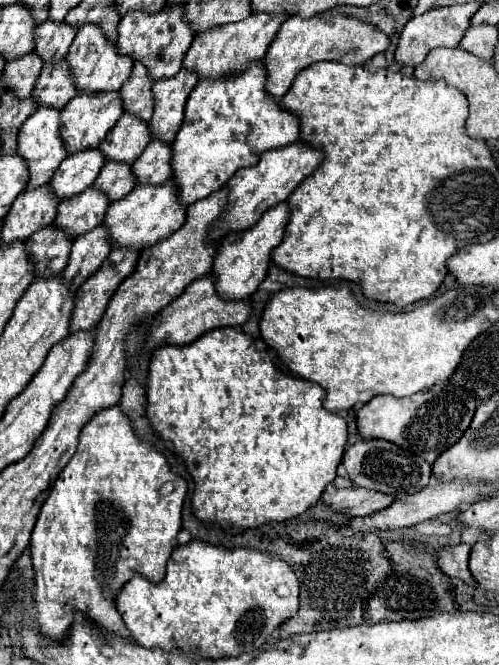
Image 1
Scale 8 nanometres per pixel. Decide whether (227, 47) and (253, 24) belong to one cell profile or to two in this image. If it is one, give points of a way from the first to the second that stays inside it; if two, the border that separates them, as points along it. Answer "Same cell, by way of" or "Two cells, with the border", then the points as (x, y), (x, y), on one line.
Same cell, by way of (243, 41)

